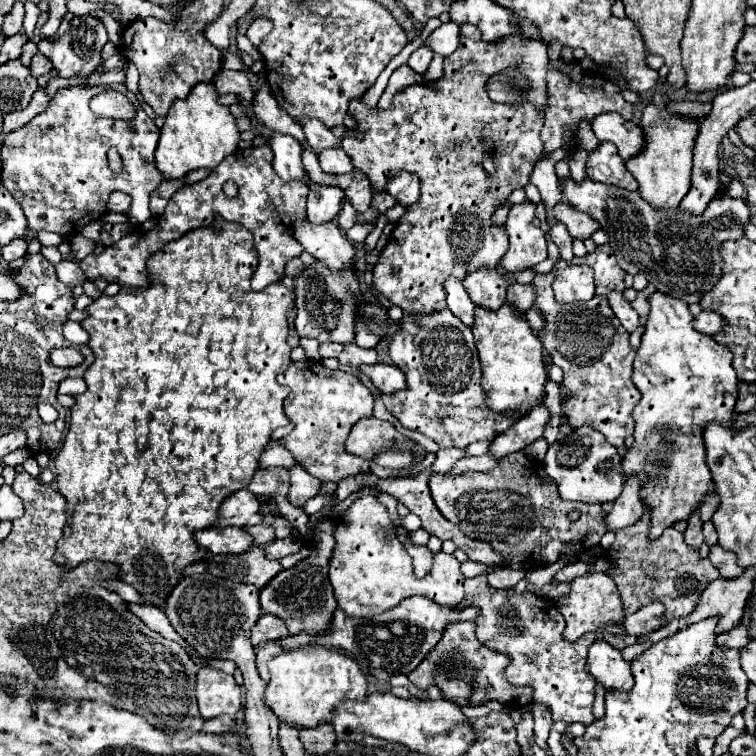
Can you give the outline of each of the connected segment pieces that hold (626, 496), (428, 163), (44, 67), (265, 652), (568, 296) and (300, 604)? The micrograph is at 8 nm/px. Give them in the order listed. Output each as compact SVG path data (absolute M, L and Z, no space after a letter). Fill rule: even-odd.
M626 478L620 496L606 512L604 520L606 520L608 530L614 530L614 532L622 530L624 526L632 526L642 518L642 514L646 512L646 506L642 504L638 492L640 492L640 480Z
M462 24L462 36L460 36L458 48L456 48L448 58L444 58L444 78L442 78L442 80L438 80L438 82L434 82L434 84L412 84L412 86L404 88L402 92L398 92L398 94L394 96L392 106L390 106L388 110L366 108L366 106L362 104L362 100L352 100L352 102L350 102L348 112L356 118L358 128L348 130L348 132L350 132L350 134L360 134L360 138L344 136L342 148L344 148L344 152L352 158L354 168L358 168L358 170L362 170L362 172L368 172L368 178L370 178L372 186L376 186L376 188L384 188L384 186L386 186L386 178L392 178L398 170L408 170L408 172L412 172L412 174L416 174L416 176L420 178L420 186L422 186L422 188L420 188L420 198L418 198L418 202L412 204L412 206L408 206L408 212L394 224L394 230L392 230L392 234L390 234L390 238L388 238L388 244L384 246L384 252L382 252L382 256L380 256L378 268L374 268L374 272L372 272L372 274L374 274L374 286L380 290L380 294L382 294L386 300L390 300L392 304L400 306L402 312L404 312L404 316L432 314L432 312L444 310L444 308L446 308L444 282L446 282L448 278L464 280L464 278L468 276L468 272L472 272L472 270L498 268L500 258L506 254L506 250L508 250L506 228L504 228L504 226L496 226L490 218L492 218L494 210L496 210L502 202L506 202L506 198L508 198L516 188L522 188L522 186L528 184L528 178L530 178L530 174L532 174L532 170L534 170L534 164L536 164L536 162L540 160L540 156L542 156L540 128L542 128L544 120L540 118L540 116L542 116L542 110L540 110L540 108L546 106L546 70L548 70L548 54L546 54L546 50L548 50L548 48L546 48L542 42L536 42L536 40L530 40L530 42L526 40L526 42L524 42L524 40L520 40L520 38L506 38L504 42L488 44L488 42L484 42L484 40L480 38L480 30L476 30L476 26L472 26L472 24ZM508 66L518 66L520 72L532 82L530 100L528 100L528 96L524 96L524 102L520 102L520 106L516 106L516 108L514 108L514 106L504 106L504 104L492 102L492 100L488 98L488 94L486 94L486 88L484 88L486 82L488 82L488 78L492 78L492 76L496 76L496 74L502 74L504 70L508 70ZM486 156L492 156L492 160L494 160L494 164L496 164L496 178L490 176L490 174L484 170L484 166L482 166L482 160L484 160Z
M38 52L38 54L32 58L30 70L32 70L32 76L34 76L34 78L40 78L40 76L44 76L44 74L48 74L48 72L52 70L52 64L50 64L50 60L48 60L44 54Z
M268 642L268 644L262 644L256 648L256 666L258 666L258 672L262 676L262 680L268 682L268 662L276 656L276 654L282 654L286 648L282 646L276 646L276 642Z
M568 266L554 278L554 296L558 302L578 302L580 298L592 298L594 274L590 266Z
M320 522L314 530L312 554L306 560L300 560L294 568L282 570L262 592L260 602L262 610L282 618L290 630L290 634L306 632L310 636L324 634L332 622L332 614L336 610L336 598L332 592L332 584L328 580L328 562L334 550L334 522Z

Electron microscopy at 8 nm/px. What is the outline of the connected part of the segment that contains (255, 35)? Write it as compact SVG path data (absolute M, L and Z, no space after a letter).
M258 18L258 20L254 20L252 26L248 28L246 36L248 36L248 40L250 40L254 46L258 46L258 44L262 42L262 38L264 38L270 30L272 30L272 22L268 22L268 18Z

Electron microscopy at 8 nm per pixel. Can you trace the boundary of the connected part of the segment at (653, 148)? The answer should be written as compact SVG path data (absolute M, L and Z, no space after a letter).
M656 94L654 100L644 108L642 130L646 136L644 150L626 162L626 168L640 184L640 196L650 204L660 208L676 208L690 188L690 168L692 168L692 148L698 134L698 120L672 116L666 110L668 100Z

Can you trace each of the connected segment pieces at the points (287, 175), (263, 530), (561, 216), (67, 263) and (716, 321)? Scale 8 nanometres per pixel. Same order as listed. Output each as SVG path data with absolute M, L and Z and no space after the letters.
M274 132L274 136L270 138L270 146L274 150L272 166L284 182L292 182L292 180L308 182L308 174L302 164L302 146L298 140Z
M270 524L246 526L246 530L252 534L252 538L254 538L254 544L256 544L256 546L266 546L268 542L276 540L276 536L274 536L274 526L270 526Z
M560 202L554 206L554 216L562 224L566 224L570 236L578 238L578 240L588 240L596 230L600 230L600 224L592 216L574 210L566 202Z
M62 260L60 264L56 264L56 274L68 286L78 286L78 284L86 282L84 272L80 270L78 262L74 262L74 260Z
M700 312L696 318L694 318L694 328L702 334L710 334L714 336L716 332L720 332L724 326L724 320L714 314L714 312Z

